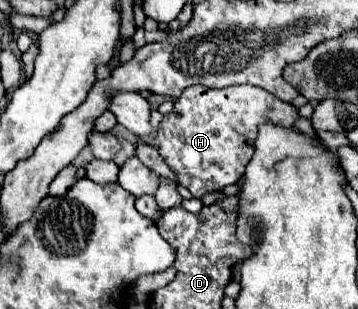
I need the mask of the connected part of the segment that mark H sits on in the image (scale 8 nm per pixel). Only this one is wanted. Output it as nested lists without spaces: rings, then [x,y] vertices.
[[[242,84],[224,90],[190,86],[174,102],[174,110],[162,118],[158,150],[176,174],[178,184],[188,188],[194,198],[202,198],[204,194],[222,190],[244,178],[244,168],[256,150],[254,140],[258,126],[274,124],[292,128],[298,118],[296,106],[282,102],[258,86]]]

